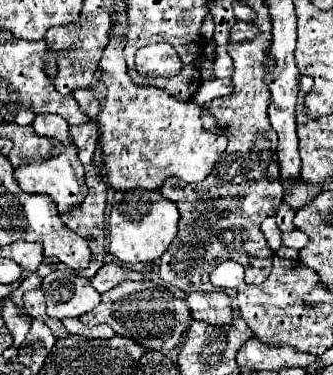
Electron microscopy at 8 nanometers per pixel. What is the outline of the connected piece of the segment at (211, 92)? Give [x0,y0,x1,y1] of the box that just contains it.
[190,80,232,106]

